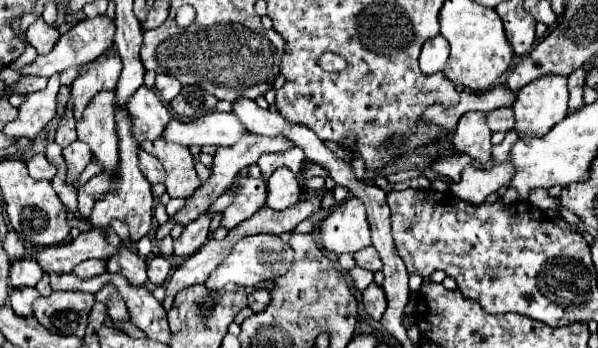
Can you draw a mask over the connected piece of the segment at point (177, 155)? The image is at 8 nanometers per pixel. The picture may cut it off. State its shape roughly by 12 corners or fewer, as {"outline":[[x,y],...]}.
{"outline":[[144,141],[166,169],[170,197],[190,197],[200,181],[188,147]]}

